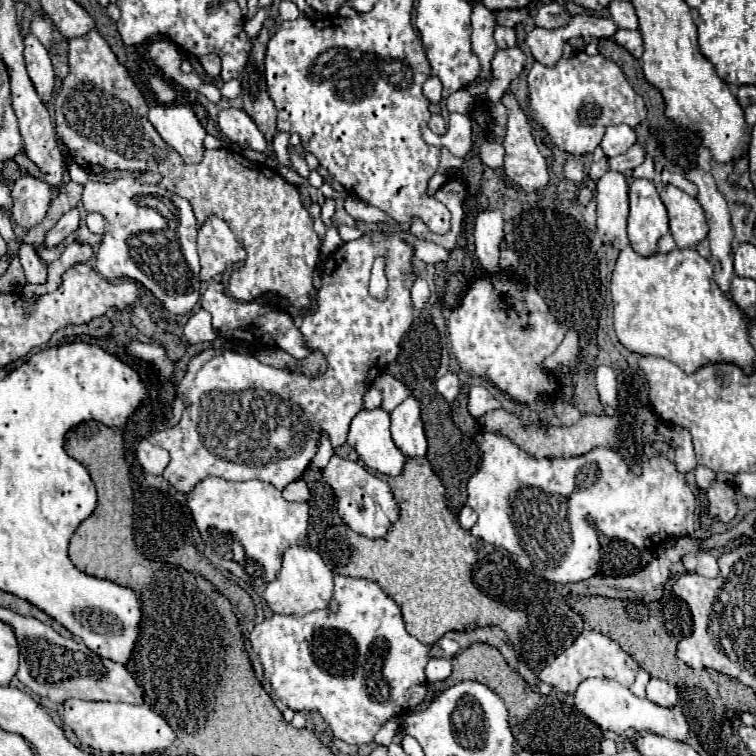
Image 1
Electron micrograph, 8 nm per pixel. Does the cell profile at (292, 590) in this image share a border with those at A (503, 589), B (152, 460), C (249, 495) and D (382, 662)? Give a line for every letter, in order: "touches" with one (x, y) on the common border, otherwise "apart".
A: touches (325, 562)
B: apart
C: touches (281, 559)
D: touches (314, 610)

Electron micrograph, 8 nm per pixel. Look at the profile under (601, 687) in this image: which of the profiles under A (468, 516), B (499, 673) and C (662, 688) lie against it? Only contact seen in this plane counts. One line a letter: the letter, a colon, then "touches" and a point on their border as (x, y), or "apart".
A: apart
B: touches (586, 716)
C: touches (658, 704)

